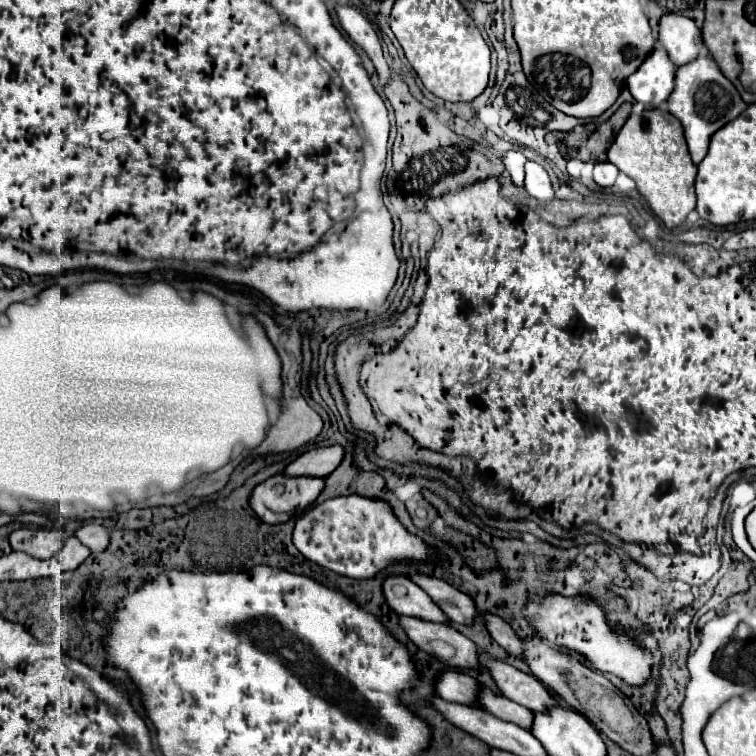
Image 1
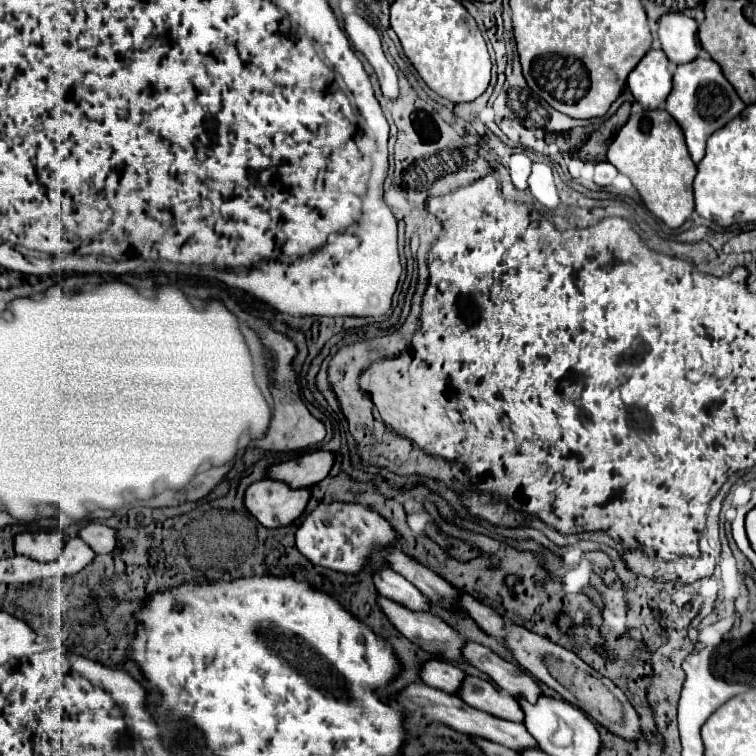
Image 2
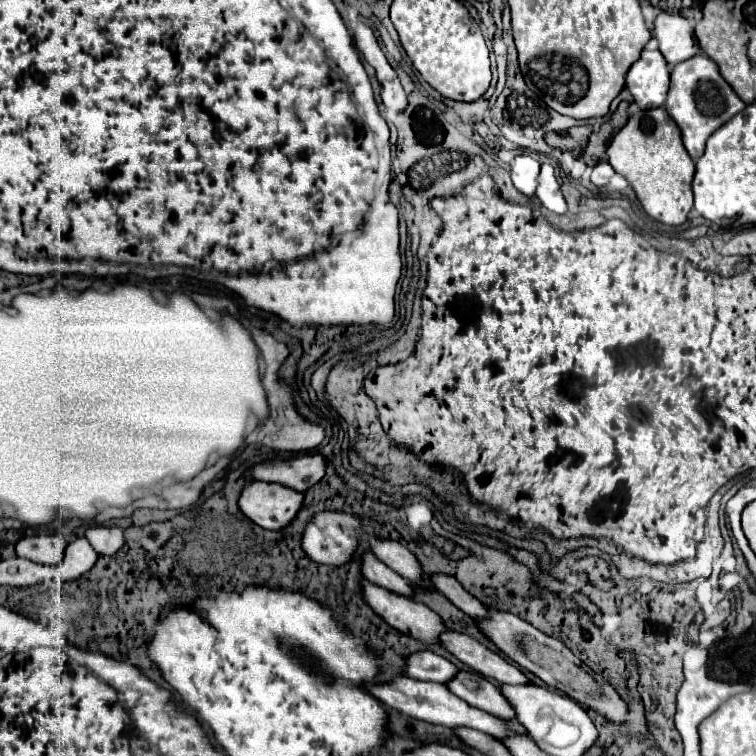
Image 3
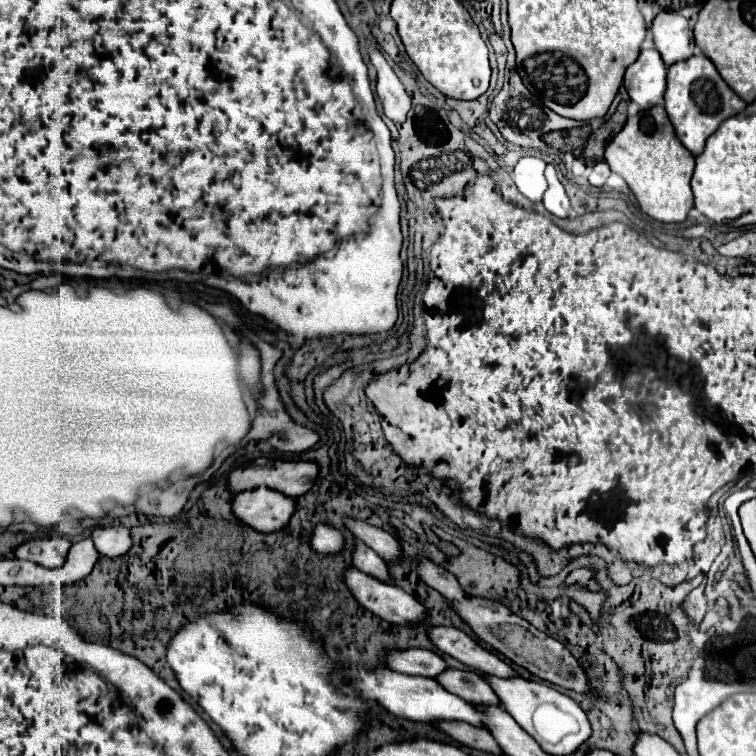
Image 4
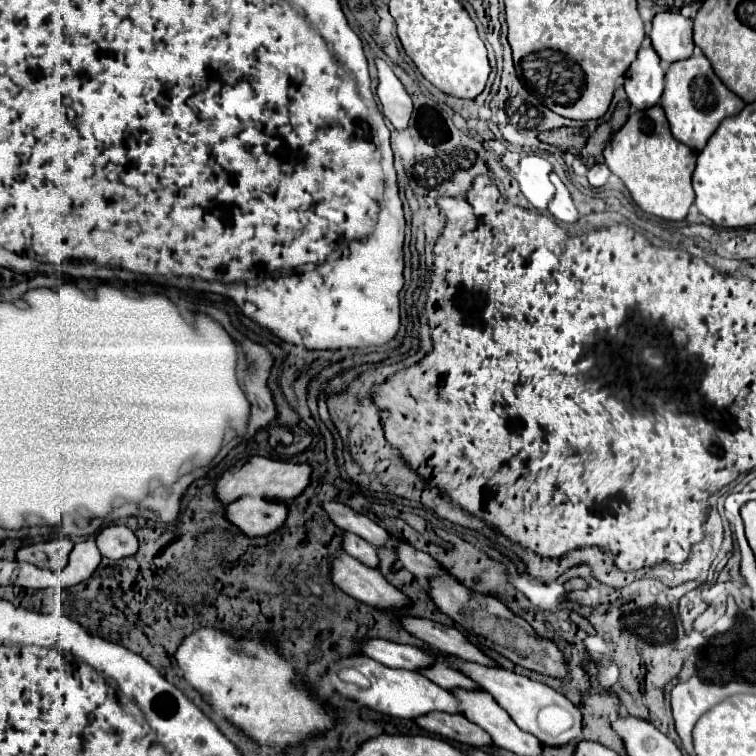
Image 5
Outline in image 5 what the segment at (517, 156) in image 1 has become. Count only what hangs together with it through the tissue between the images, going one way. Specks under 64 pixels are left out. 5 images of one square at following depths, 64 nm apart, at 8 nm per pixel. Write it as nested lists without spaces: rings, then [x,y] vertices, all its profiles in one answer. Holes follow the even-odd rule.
[[[534,154],[524,156],[518,166],[518,172],[516,172],[516,180],[522,188],[522,194],[538,210],[546,210],[548,202],[552,200],[552,196],[556,192],[548,178],[550,172],[552,172],[552,164]]]

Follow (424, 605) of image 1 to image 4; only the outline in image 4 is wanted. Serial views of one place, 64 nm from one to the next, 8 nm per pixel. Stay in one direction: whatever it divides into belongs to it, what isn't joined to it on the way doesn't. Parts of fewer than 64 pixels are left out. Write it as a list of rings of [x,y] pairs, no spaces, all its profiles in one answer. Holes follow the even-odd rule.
[[[356,540],[354,550],[352,550],[352,562],[362,572],[368,572],[370,576],[380,578],[384,582],[392,582],[388,576],[388,570],[386,570],[386,562],[376,552],[372,552],[372,548],[368,548],[364,542]]]

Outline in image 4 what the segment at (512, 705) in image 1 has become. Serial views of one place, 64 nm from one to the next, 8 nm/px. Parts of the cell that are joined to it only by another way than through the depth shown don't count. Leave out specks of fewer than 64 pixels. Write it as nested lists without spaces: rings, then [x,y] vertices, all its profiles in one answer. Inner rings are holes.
[[[448,666],[444,672],[440,672],[440,676],[436,676],[436,682],[444,686],[448,692],[464,698],[466,702],[498,704],[498,698],[486,684],[486,680],[472,670],[456,670]]]

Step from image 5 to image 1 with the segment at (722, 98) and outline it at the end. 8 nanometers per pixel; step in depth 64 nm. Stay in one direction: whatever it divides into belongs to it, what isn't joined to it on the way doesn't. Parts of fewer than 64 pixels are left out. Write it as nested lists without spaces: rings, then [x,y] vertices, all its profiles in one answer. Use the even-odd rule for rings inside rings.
[[[700,56],[690,64],[684,64],[676,70],[674,92],[666,102],[666,108],[676,116],[684,128],[684,136],[690,148],[694,164],[700,164],[708,152],[710,136],[720,130],[724,124],[740,116],[746,108],[746,102],[740,98],[734,84],[720,72],[718,64],[710,56]]]

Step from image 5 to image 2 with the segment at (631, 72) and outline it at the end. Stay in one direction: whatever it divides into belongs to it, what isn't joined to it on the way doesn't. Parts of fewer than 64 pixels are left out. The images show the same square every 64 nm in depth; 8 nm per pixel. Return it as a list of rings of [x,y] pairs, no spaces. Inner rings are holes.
[[[648,50],[630,72],[628,88],[644,110],[656,110],[666,102],[672,90],[672,74],[668,64],[670,62],[662,50]]]

